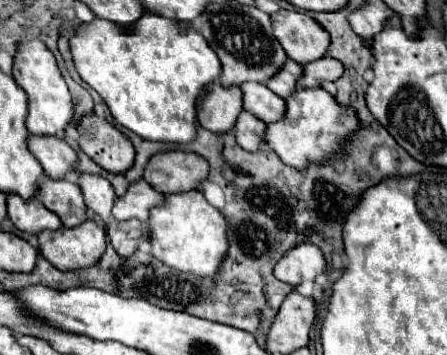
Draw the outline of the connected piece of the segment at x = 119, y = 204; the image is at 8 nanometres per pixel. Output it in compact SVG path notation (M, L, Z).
M137 180L137 182L129 184L129 188L123 196L115 196L113 216L117 220L137 218L145 224L149 208L157 206L157 204L163 204L163 194L151 190L151 186L147 186L145 180Z

